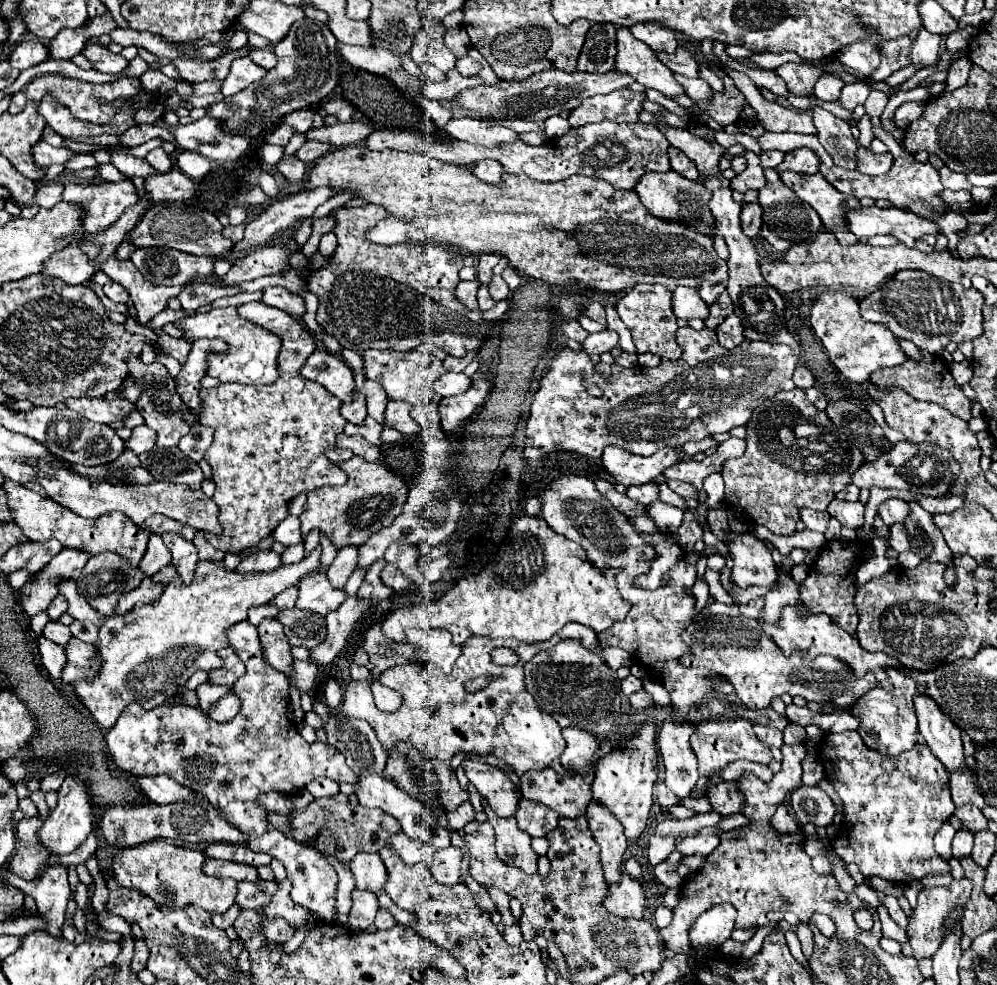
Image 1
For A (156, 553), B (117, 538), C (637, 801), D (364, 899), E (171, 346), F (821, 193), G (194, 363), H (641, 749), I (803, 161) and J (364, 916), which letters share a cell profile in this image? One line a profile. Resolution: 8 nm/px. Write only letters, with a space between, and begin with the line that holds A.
A
B
C H
D J
E
F
G
I

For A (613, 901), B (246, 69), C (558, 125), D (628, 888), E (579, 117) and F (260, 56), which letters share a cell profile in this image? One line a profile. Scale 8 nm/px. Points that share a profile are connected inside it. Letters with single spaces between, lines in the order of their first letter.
A D
B
C
E
F

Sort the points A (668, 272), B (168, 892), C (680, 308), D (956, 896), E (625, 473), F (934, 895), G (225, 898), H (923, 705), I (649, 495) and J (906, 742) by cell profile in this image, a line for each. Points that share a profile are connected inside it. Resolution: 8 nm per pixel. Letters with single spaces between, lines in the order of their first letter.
A
B G
C
D F
E
H
I
J

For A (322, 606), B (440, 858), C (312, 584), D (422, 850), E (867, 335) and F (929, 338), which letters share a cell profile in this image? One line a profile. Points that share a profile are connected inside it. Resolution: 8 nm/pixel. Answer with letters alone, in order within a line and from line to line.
A C
B
D
E
F

